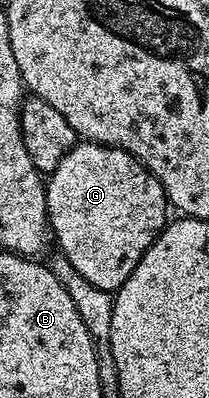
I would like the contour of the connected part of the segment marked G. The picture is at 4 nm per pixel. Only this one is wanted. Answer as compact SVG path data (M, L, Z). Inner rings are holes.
M77 143L65 155L63 162L48 173L45 197L49 231L55 244L61 247L58 248L60 255L65 256L67 262L71 262L71 266L91 282L91 286L99 286L99 290L112 293L131 278L135 266L139 266L143 254L157 241L157 235L167 223L167 201L159 178L155 178L155 174L147 171L131 154L110 144Z

